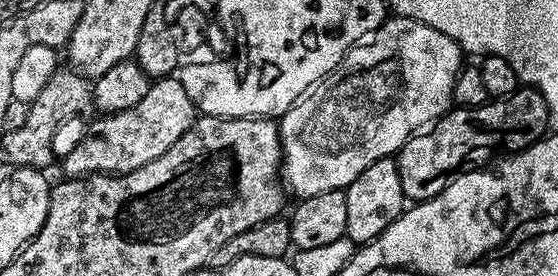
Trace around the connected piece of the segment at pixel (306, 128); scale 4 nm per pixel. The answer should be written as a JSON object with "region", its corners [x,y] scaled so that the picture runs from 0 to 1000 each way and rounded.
{"region":[[[720,62],[688,65],[686,87],[674,112],[665,112],[654,134],[642,141],[622,181],[618,207],[609,228],[581,286],[573,286],[563,315],[556,319],[541,359],[534,359],[498,435],[500,504],[507,514],[504,620],[511,638],[513,674],[520,688],[523,678],[532,699],[530,710],[536,714],[548,714],[561,699],[582,699],[584,692],[611,692],[620,685],[647,627],[654,627],[654,612],[661,612],[661,598],[668,598],[668,583],[703,572],[735,511],[738,489],[771,460],[780,435],[790,428],[792,417],[799,417],[808,399],[812,384],[812,308],[832,239],[833,192],[819,163],[819,149],[812,149],[812,134],[797,134],[797,120],[790,120],[783,105],[776,105],[746,69],[726,69]]]}

